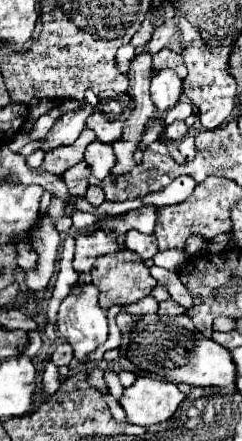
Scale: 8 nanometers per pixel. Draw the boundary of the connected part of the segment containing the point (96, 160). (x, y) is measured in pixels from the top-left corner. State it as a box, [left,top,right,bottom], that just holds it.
[85,141,115,181]

